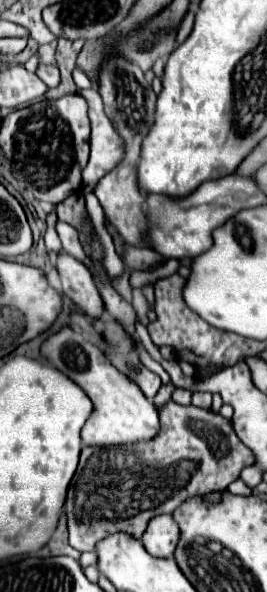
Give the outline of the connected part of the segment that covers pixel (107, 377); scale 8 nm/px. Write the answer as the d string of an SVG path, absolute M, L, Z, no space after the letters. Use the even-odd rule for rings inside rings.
M64 325L58 333L50 335L40 345L40 353L52 367L70 377L90 397L94 405L86 425L82 427L84 445L124 445L134 441L148 441L158 435L156 405L144 397L140 387L134 385L134 381L128 381L128 377L124 377L124 373L120 373L104 357L104 351L100 351L94 343L86 341L82 333Z

